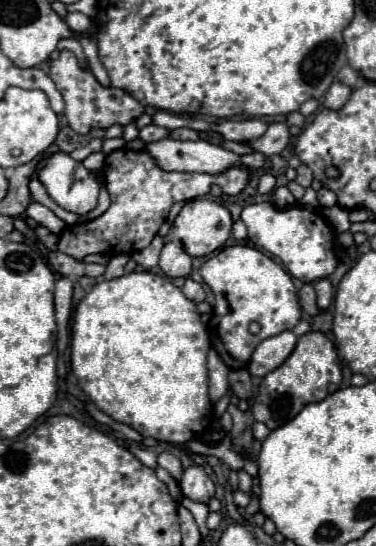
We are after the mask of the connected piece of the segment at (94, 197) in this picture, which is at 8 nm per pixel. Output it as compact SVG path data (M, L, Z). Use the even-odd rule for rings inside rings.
M56 152L40 170L40 182L46 186L52 200L64 210L88 214L98 204L100 186L82 162L72 160L64 152Z

